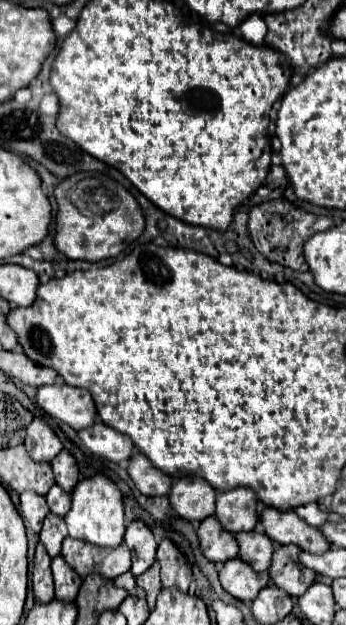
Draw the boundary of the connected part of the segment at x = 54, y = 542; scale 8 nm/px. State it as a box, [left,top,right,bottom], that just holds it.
[39,513,67,557]

